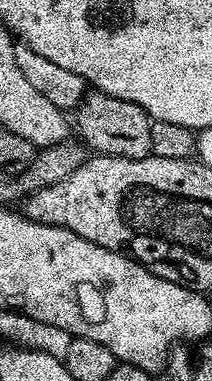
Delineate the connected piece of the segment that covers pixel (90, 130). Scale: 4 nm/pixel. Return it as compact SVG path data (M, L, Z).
M94 89L88 90L73 112L74 130L75 127L79 130L78 138L92 152L126 159L143 159L151 154L149 129L152 122L151 116L141 109L141 105L133 105L133 101L121 101L121 97Z

